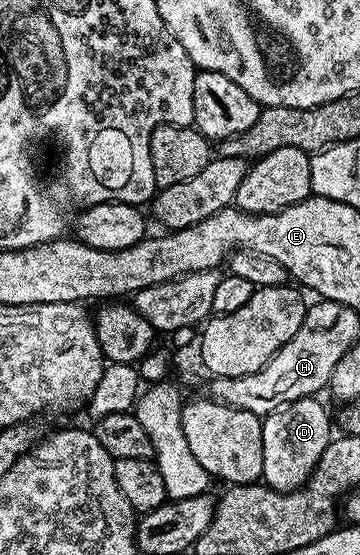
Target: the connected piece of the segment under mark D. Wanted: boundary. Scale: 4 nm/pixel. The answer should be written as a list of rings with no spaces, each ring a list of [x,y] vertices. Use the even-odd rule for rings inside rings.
[[[317,396],[302,397],[298,401],[294,401],[291,405],[283,405],[281,409],[277,409],[275,413],[268,413],[262,418],[262,438],[264,439],[264,467],[262,468],[261,480],[269,485],[271,489],[280,491],[281,493],[291,493],[293,489],[301,489],[306,484],[307,479],[312,475],[312,471],[316,467],[316,463],[320,459],[320,455],[324,455],[324,447],[328,447],[332,440],[332,432],[330,433],[330,423],[332,427],[332,417],[326,414],[324,406],[318,402]]]

